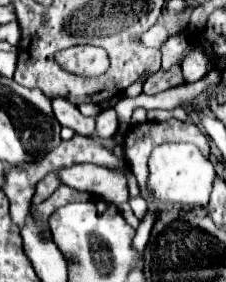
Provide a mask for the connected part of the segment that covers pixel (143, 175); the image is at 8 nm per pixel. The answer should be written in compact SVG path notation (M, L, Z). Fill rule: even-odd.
M169 118L165 122L145 122L131 126L125 136L125 160L137 176L139 188L147 180L147 158L159 142L195 142L203 154L209 156L207 136L191 122L181 122L177 118Z

